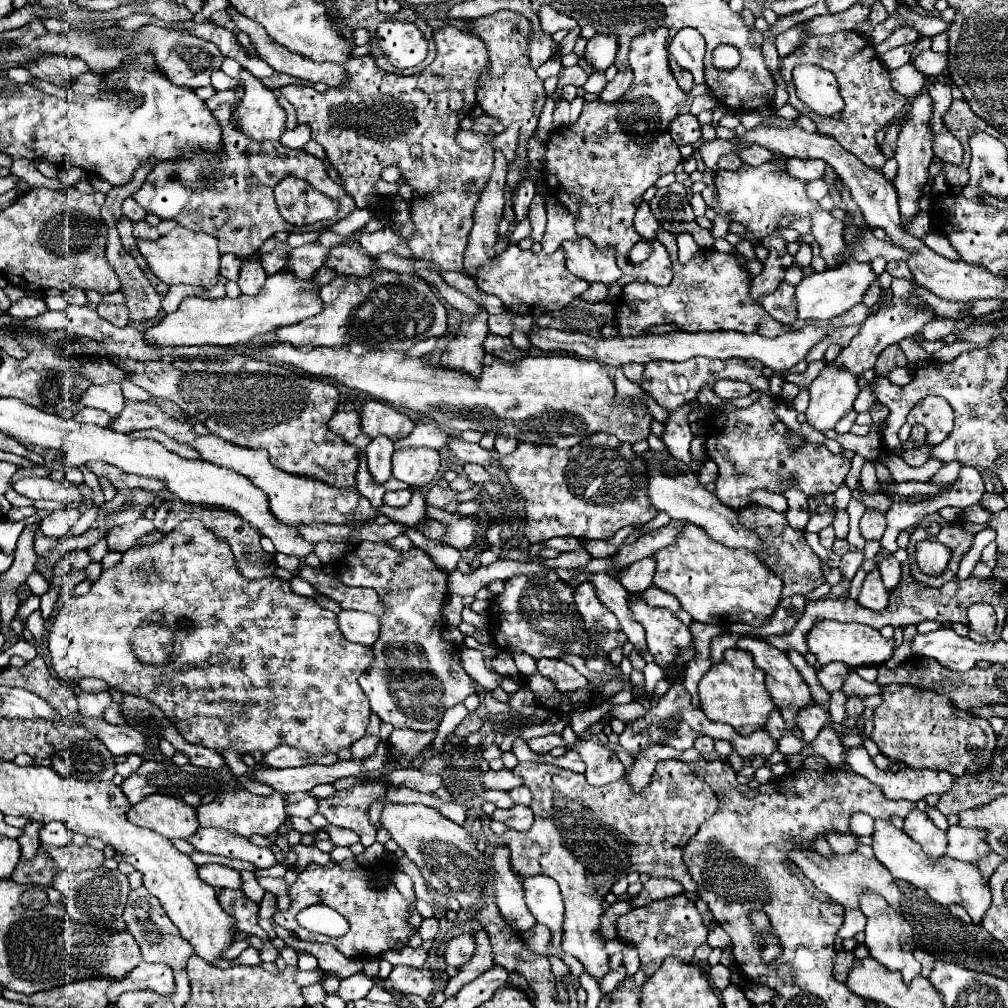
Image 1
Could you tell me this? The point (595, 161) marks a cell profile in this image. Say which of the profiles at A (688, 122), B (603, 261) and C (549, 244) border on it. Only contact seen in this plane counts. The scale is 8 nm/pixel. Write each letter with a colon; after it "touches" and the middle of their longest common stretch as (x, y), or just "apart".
A: touches (670, 133)
B: touches (606, 247)
C: touches (569, 211)

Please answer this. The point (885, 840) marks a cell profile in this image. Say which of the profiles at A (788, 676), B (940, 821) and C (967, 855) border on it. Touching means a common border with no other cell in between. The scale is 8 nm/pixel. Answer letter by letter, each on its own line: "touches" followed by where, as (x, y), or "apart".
A: apart
B: apart
C: touches (960, 860)

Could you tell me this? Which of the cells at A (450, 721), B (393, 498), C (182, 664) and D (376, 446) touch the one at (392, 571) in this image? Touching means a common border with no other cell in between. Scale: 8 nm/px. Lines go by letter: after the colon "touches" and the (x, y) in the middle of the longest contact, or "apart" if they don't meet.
A: touches (445, 711)
B: apart
C: touches (360, 685)
D: apart

